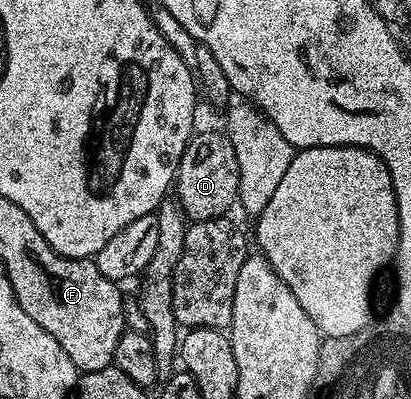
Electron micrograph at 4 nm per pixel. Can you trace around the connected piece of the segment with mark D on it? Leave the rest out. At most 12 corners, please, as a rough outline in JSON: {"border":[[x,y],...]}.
{"border":[[194,133],[178,160],[174,196],[189,221],[237,203],[228,136]]}

